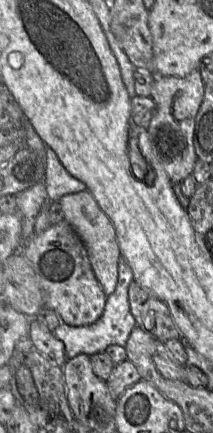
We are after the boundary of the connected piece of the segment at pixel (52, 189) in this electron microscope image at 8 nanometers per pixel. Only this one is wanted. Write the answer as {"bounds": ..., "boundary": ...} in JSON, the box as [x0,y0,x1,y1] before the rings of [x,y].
{"bounds":[43,147,87,202],"boundary":[[[48,147],[46,149],[46,172],[43,182],[50,202],[57,202],[67,194],[87,190],[87,186],[72,176],[61,163],[57,153]]]}

